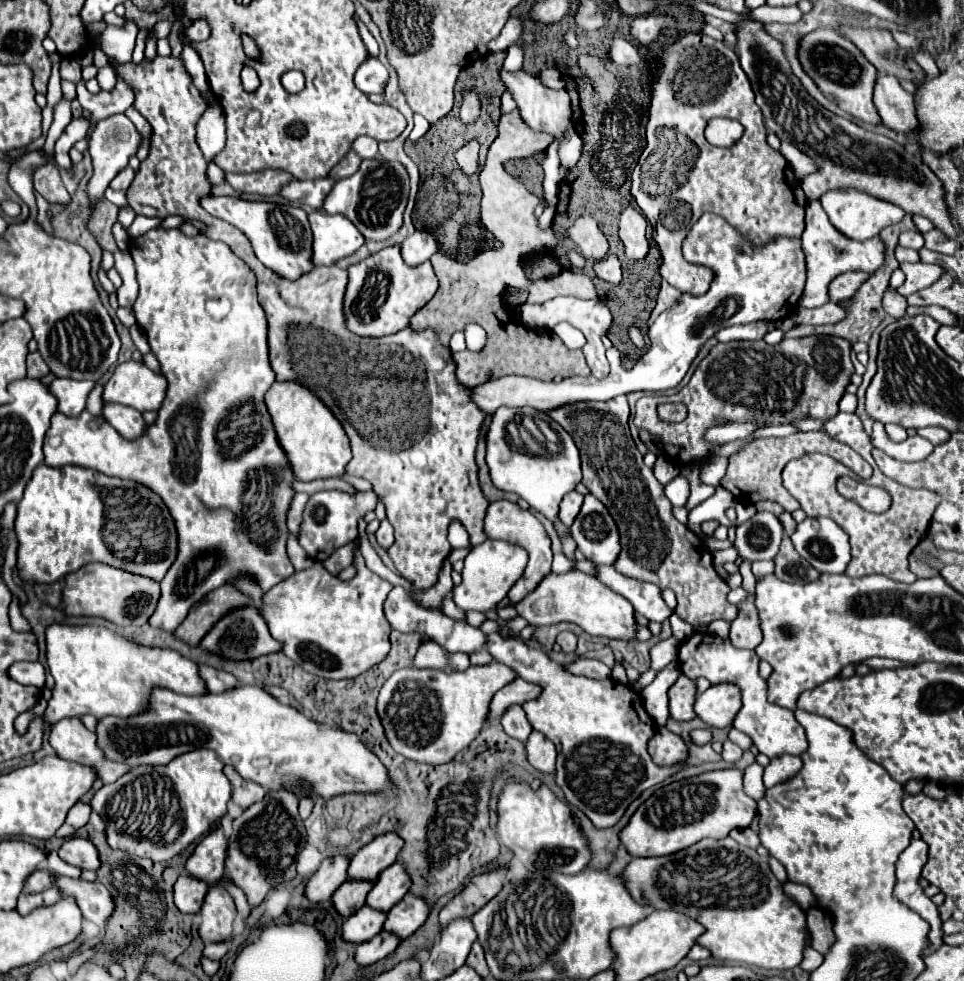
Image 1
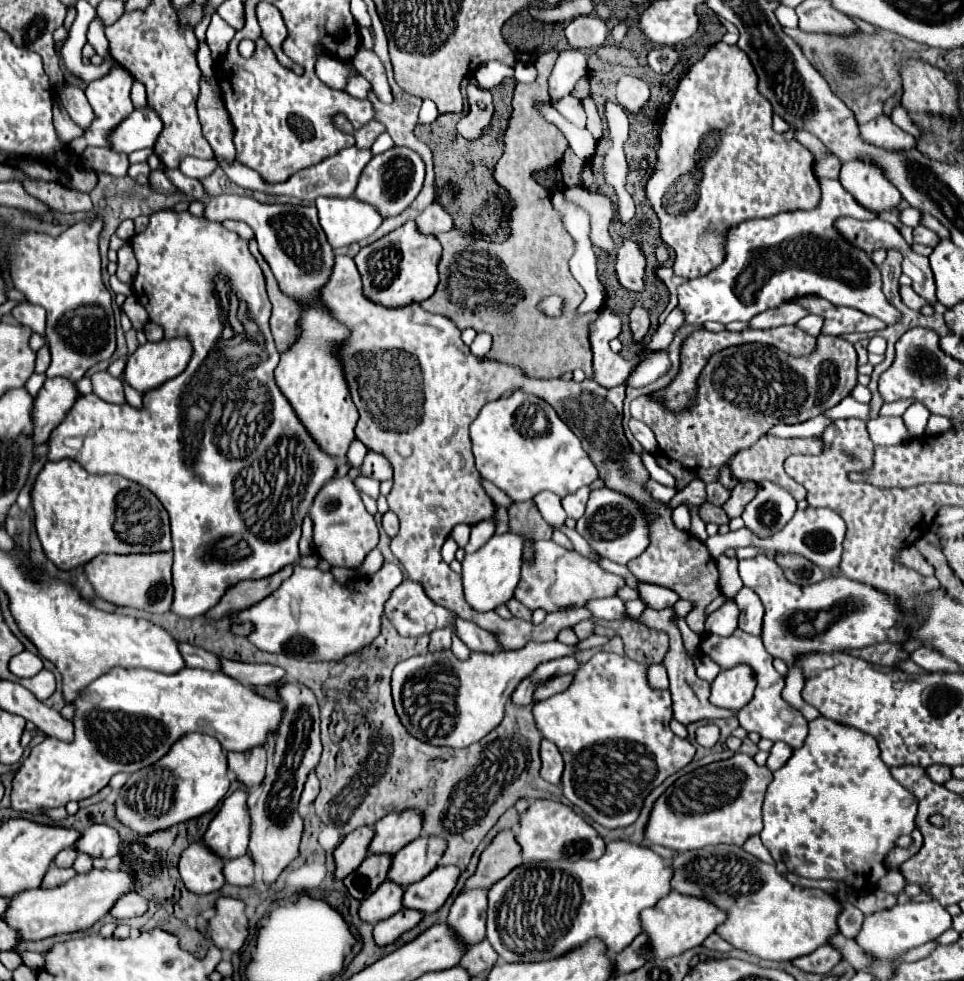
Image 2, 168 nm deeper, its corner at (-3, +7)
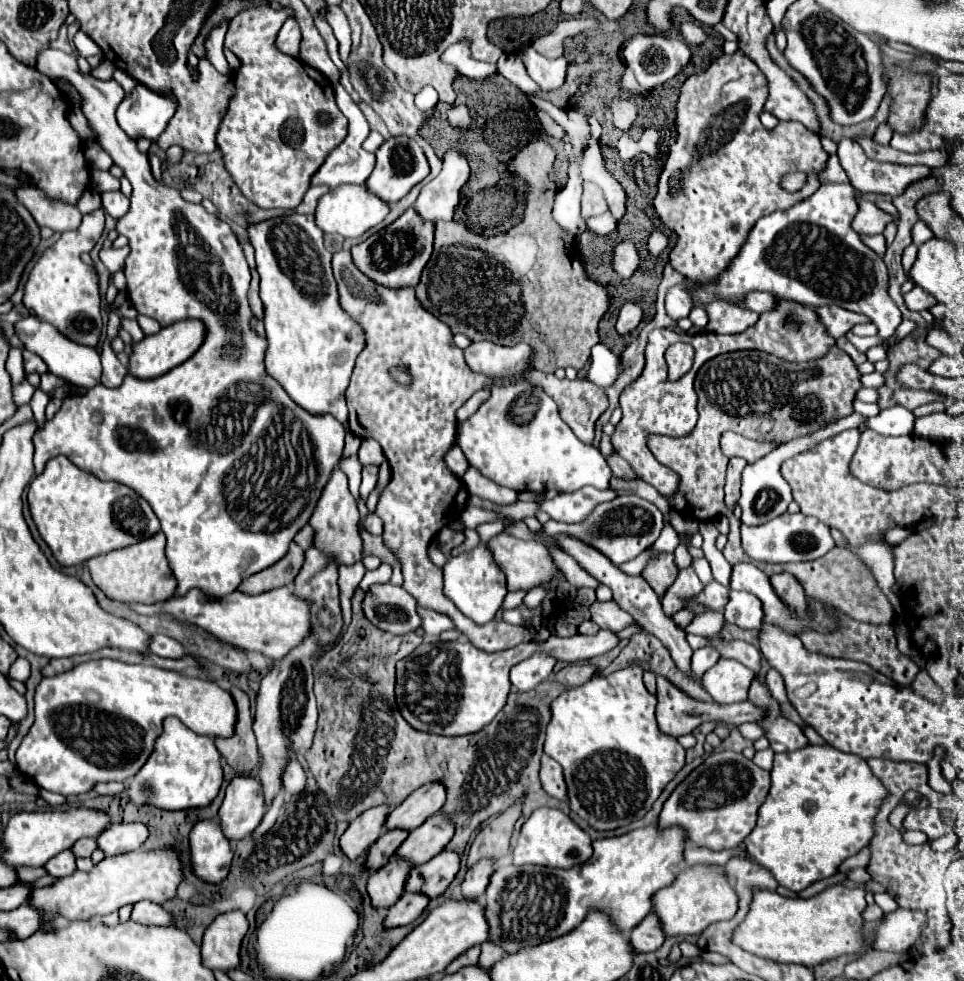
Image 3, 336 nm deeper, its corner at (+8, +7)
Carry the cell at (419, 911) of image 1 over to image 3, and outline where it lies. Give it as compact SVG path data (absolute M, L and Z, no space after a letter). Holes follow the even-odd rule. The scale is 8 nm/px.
M442 851L424 865L418 865L408 881L406 891L422 891L430 899L442 895L460 871L460 855L454 851Z

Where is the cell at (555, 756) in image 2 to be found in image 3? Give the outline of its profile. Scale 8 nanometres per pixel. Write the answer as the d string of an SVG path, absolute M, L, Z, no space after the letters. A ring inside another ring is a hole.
M548 755L542 757L542 769L540 769L540 781L542 787L548 795L560 799L560 801L568 801L568 793L566 793L566 783L564 783L564 775L562 775L562 767Z

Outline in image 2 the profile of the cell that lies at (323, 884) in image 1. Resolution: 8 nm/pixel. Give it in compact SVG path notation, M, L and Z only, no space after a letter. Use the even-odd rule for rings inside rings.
M359 827L339 843L339 847L333 851L335 879L347 877L361 865L361 861L367 857L367 845L371 843L373 833L375 831L371 827Z

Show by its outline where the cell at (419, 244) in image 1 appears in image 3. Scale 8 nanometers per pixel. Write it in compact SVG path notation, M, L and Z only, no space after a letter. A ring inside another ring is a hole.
M448 149L448 153L444 155L444 167L440 175L422 187L414 203L416 211L428 221L452 219L456 209L454 205L458 205L460 201L460 189L468 183L468 179L468 159L460 151Z

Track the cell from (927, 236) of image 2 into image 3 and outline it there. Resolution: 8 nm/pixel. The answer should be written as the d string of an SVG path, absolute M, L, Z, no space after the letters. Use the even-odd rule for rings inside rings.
M918 221L918 223L914 225L914 229L912 229L912 237L914 237L914 243L916 243L916 245L922 245L926 239L932 239L934 233L932 233L932 229L926 227L926 223Z

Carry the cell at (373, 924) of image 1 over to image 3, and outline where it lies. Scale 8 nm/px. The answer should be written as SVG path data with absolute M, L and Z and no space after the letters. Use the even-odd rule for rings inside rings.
M392 857L388 865L374 871L374 875L368 881L368 893L374 907L392 907L402 897L404 883L412 869L414 863L402 857Z

